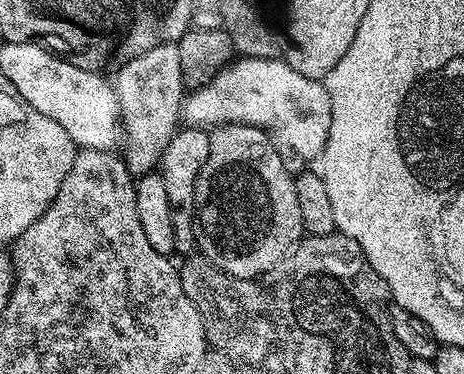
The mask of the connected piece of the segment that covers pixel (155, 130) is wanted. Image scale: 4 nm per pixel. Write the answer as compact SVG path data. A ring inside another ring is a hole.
M169 43L150 47L142 55L124 61L114 77L118 125L124 129L122 160L129 173L151 173L159 166L160 156L166 151L178 122L182 117L182 63L178 59L178 44Z

